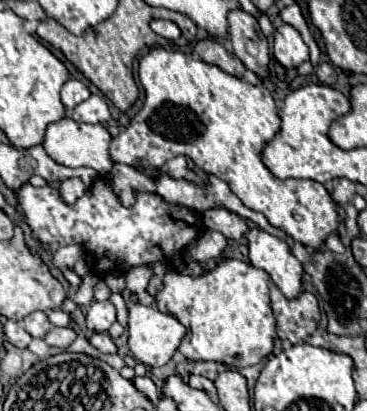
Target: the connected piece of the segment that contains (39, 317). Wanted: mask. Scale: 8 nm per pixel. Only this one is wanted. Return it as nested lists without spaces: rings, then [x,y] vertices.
[[[35,311],[31,315],[27,315],[23,319],[23,327],[27,333],[31,333],[33,337],[45,337],[51,329],[51,323],[47,319],[47,315],[43,311]]]

